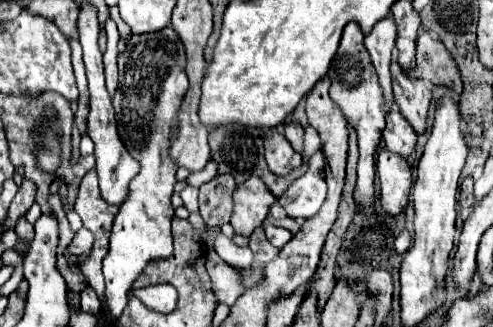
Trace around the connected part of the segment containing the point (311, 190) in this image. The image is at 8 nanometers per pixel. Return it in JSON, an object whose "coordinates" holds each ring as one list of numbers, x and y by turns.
{"coordinates":[[317,150,309,158,309,172,295,180,289,190,279,198,281,206,291,218,311,218,323,206,327,196,327,184,319,176,319,170,325,166,323,152]]}

